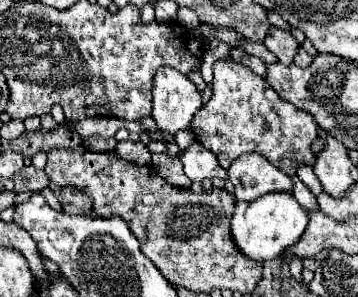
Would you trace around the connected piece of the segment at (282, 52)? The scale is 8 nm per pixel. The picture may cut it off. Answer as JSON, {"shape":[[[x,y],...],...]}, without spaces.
{"shape":[[[272,25],[272,27],[268,29],[268,35],[266,35],[266,39],[264,39],[264,45],[266,45],[268,51],[272,51],[272,53],[280,59],[280,63],[284,63],[284,65],[290,65],[290,63],[292,63],[292,59],[294,59],[294,55],[296,55],[296,49],[298,49],[298,43],[296,43],[296,39],[292,37],[292,33],[290,33],[290,31],[284,31],[284,29],[276,27],[276,25]]]}

